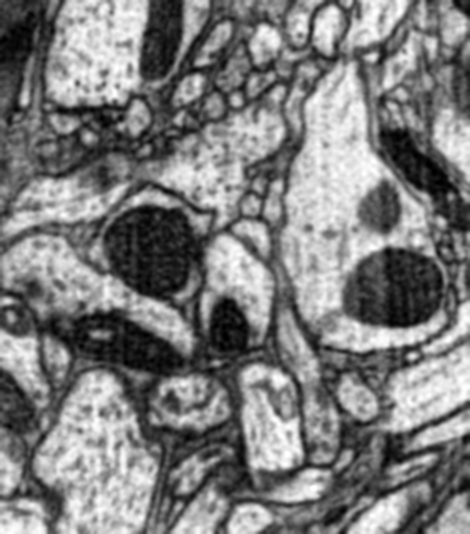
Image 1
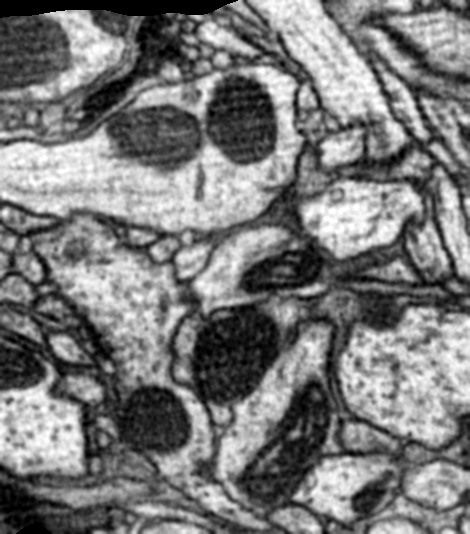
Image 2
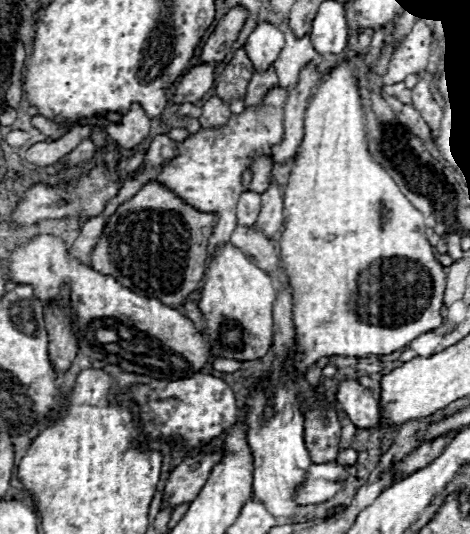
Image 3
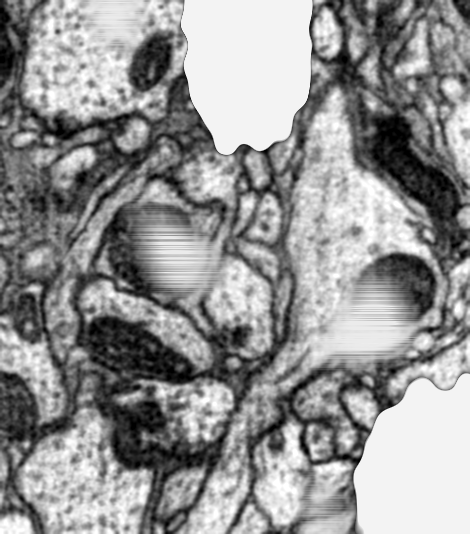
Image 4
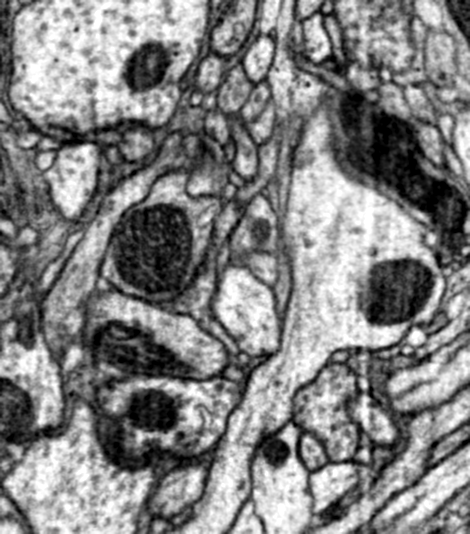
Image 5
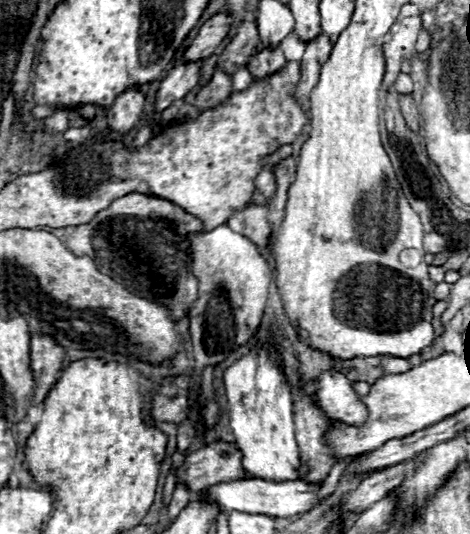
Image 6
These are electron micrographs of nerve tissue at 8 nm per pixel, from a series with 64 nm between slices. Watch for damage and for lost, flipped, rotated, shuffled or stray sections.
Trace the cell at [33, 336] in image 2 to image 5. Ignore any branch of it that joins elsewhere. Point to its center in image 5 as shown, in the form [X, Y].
[227, 39]

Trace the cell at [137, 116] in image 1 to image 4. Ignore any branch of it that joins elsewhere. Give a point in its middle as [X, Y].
[136, 135]

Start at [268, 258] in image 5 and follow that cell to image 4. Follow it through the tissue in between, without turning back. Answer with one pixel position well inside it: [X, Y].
[264, 258]

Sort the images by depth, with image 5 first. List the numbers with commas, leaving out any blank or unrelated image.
5, 4, 3, 1, 6, 2

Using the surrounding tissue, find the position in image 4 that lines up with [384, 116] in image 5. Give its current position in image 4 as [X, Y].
[385, 113]

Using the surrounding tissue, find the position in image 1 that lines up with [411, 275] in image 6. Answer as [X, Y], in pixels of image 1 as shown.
[421, 258]

